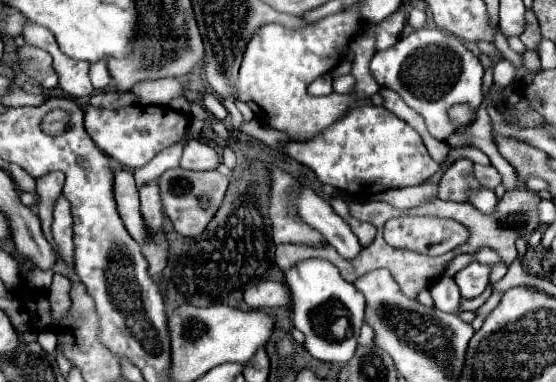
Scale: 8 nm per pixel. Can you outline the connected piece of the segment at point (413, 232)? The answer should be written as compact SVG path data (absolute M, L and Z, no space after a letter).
M396 216L386 222L384 226L384 240L394 248L408 248L412 252L424 254L424 256L442 256L456 246L468 242L470 230L464 224L458 224L450 218L438 218L438 216Z

